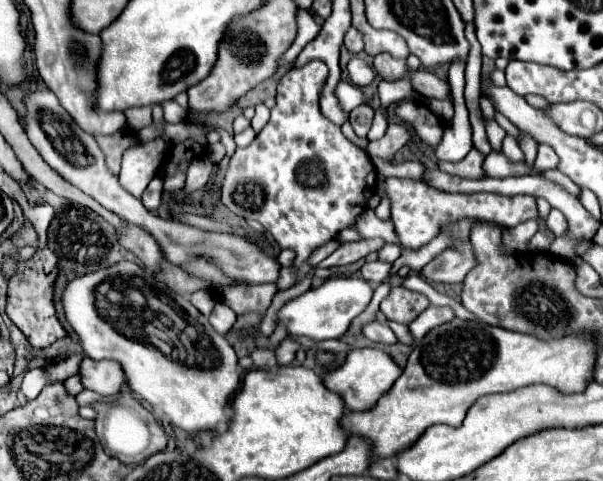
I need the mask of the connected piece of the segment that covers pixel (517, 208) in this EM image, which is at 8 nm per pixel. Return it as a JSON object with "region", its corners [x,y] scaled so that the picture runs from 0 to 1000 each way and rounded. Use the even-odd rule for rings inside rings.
{"region":[[[638,372],[638,393],[648,410],[648,459],[655,464],[655,480],[662,501],[675,518],[695,518],[725,493],[738,468],[765,459],[765,455],[811,455],[831,464],[837,472],[854,472],[871,455],[894,459],[891,422],[881,405],[821,405],[821,401],[788,401],[788,405],[751,405],[725,397],[701,376],[685,372]]]}

